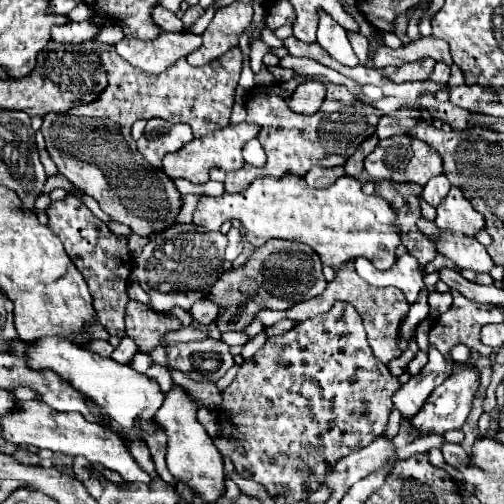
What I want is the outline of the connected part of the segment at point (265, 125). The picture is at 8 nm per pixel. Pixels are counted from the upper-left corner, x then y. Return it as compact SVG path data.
M294 82L288 84L288 90L284 92L284 98L280 98L276 92L266 92L266 94L252 94L246 102L248 122L260 124L260 134L258 140L262 148L266 150L268 162L262 168L254 166L244 166L242 170L234 172L234 178L226 178L224 186L226 192L236 192L244 190L252 178L260 176L274 176L280 178L286 172L296 172L304 174L306 166L310 168L312 164L332 168L332 166L342 166L354 152L356 148L364 142L364 138L370 138L376 132L378 120L384 116L384 112L378 112L374 106L358 106L358 104L324 104L320 112L312 116L296 114L288 110L286 102L290 98L290 92L294 90Z

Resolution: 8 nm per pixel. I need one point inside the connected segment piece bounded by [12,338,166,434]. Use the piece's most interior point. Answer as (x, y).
(125, 395)

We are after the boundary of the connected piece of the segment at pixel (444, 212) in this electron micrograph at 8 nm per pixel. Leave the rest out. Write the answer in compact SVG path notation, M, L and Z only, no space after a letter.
M456 186L450 188L448 196L438 204L436 212L438 216L434 222L440 230L462 232L468 236L484 230L484 216L472 208L470 200L466 200Z

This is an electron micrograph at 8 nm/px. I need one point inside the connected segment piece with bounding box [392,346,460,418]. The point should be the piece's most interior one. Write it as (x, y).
(413, 394)

